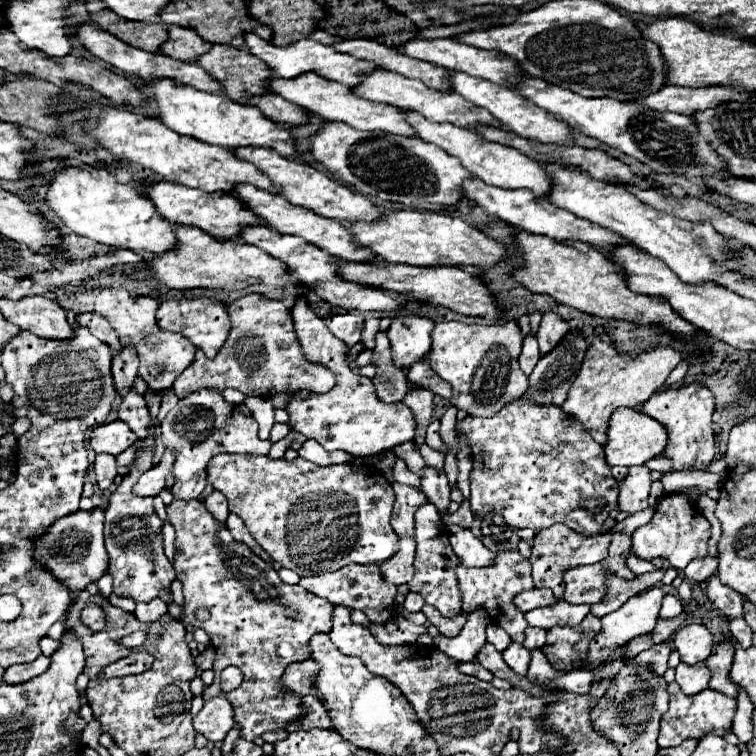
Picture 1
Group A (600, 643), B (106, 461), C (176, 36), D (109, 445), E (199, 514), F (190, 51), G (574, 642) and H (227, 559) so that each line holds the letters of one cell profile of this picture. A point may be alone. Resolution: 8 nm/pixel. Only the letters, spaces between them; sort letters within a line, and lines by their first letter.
A
B
C F
D
E H
G

